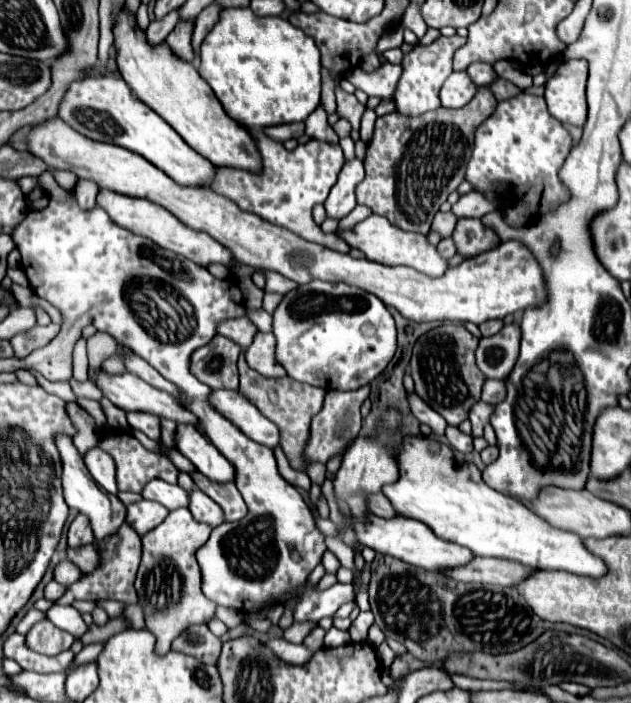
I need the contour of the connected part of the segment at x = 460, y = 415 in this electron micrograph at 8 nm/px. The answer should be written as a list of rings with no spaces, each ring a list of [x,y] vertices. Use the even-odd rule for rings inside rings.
[[[443,323],[421,335],[413,347],[411,357],[411,377],[415,381],[415,393],[431,405],[443,419],[457,427],[467,419],[471,405],[479,401],[481,387],[485,383],[483,373],[475,365],[475,351],[479,339],[471,335],[461,323]]]

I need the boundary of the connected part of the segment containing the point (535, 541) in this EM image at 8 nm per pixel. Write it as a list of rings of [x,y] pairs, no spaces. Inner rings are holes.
[[[405,437],[403,447],[399,449],[399,473],[401,473],[399,481],[383,487],[385,497],[391,499],[391,503],[395,505],[395,509],[399,509],[403,517],[425,523],[441,539],[463,545],[479,557],[499,557],[499,559],[531,565],[535,569],[561,569],[595,579],[607,575],[607,565],[603,563],[603,559],[589,553],[583,545],[583,539],[577,533],[553,527],[521,501],[515,501],[513,497],[503,497],[503,493],[495,493],[495,489],[491,489],[481,479],[481,471],[473,463],[455,467],[453,451],[447,443],[435,439],[423,439],[423,437]]]

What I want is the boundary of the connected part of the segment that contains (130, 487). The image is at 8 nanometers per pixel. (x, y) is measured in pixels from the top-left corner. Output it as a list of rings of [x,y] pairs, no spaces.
[[[99,431],[99,441],[97,447],[107,451],[116,465],[116,479],[120,492],[133,491],[133,493],[141,493],[143,485],[151,479],[163,479],[167,483],[177,483],[177,467],[163,455],[151,453],[147,451],[131,433],[125,431]]]

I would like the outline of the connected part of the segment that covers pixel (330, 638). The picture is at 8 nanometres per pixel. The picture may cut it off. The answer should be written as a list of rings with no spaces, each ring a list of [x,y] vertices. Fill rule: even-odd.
[[[331,627],[325,635],[325,647],[339,647],[343,643],[349,641],[349,633],[347,631],[341,631],[337,627]]]

